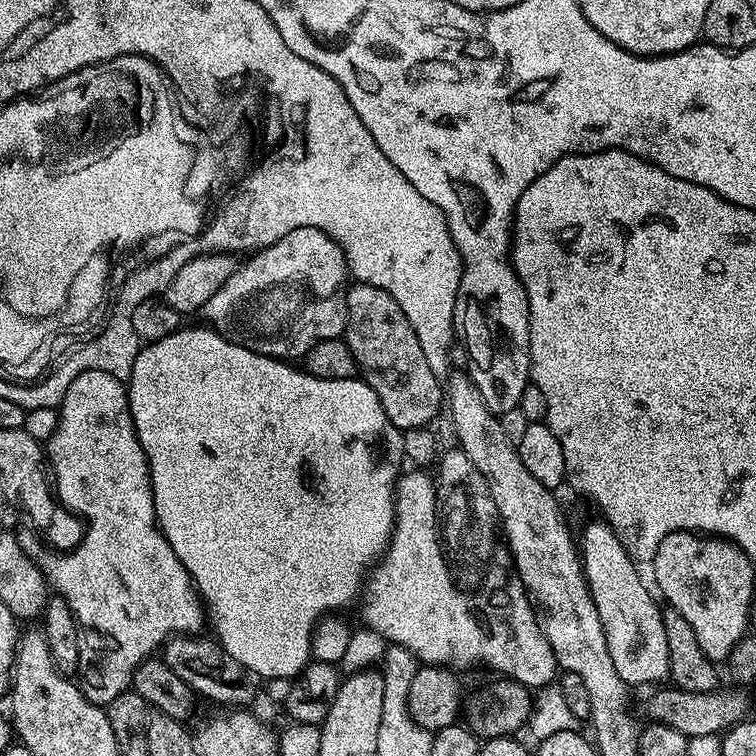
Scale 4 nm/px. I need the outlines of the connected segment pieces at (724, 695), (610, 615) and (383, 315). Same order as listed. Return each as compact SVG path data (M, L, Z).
M675 686L664 687L668 688L662 689L657 696L652 696L645 702L644 712L649 716L647 719L670 726L678 730L678 734L689 738L723 734L749 715L748 696L744 693L747 691L740 686L724 686L714 692L687 692Z
M596 518L593 524L578 532L578 551L598 618L602 618L610 662L614 662L624 683L635 686L652 684L655 680L667 681L670 676L670 652L664 614L661 605L656 605L657 597L653 589L644 585L636 569L639 568L637 561L625 550L619 532L603 519Z
M356 282L346 293L346 306L348 321L342 339L346 346L350 346L350 354L354 354L354 362L364 383L378 394L378 402L382 402L382 410L386 410L386 418L390 418L393 429L429 427L440 408L442 412L446 392L441 377L436 376L426 363L426 354L422 354L422 346L418 346L418 334L414 334L414 326L406 322L406 314L402 314L398 302L394 302L394 298L378 286Z

